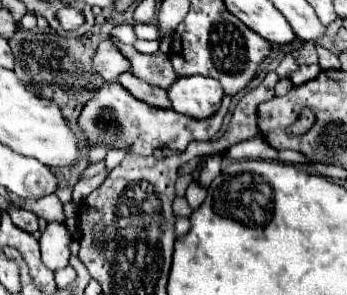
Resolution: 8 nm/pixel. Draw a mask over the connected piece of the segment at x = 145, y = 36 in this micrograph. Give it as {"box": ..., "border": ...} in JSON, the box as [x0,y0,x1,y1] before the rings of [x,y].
{"box":[136,24,160,40],"border":[[[136,24],[136,34],[142,40],[160,40],[160,30],[154,24]]]}

